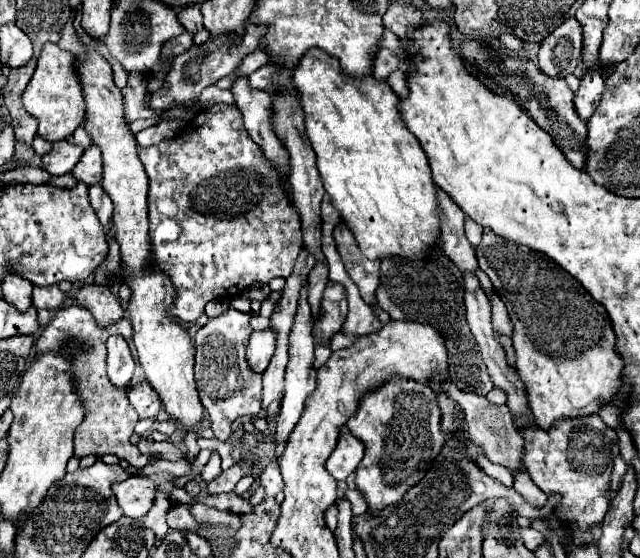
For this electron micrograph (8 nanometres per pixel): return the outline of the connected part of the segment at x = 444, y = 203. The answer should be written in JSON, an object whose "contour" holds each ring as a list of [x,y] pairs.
{"contour":[[[437,189],[437,213],[441,217],[441,239],[445,253],[461,271],[473,271],[477,269],[477,257],[475,249],[467,241],[463,233],[463,223],[465,223],[465,213],[459,209],[457,203],[451,201],[447,193],[441,193]]]}

